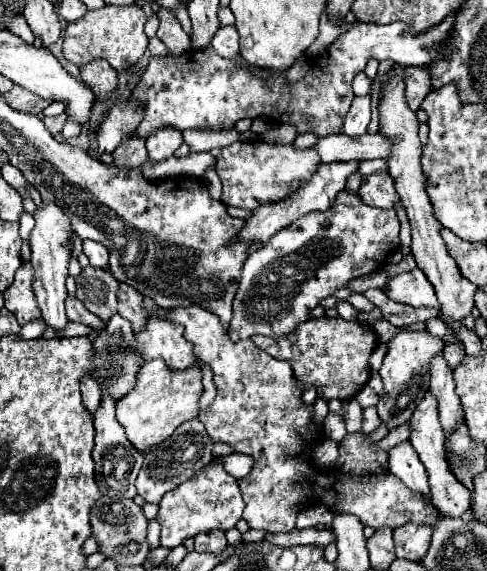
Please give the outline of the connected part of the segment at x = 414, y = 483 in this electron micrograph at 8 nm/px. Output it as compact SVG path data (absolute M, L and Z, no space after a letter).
M399 443L389 451L389 469L393 475L397 475L409 489L421 493L427 501L431 499L431 489L427 483L427 471L413 451L411 443Z

